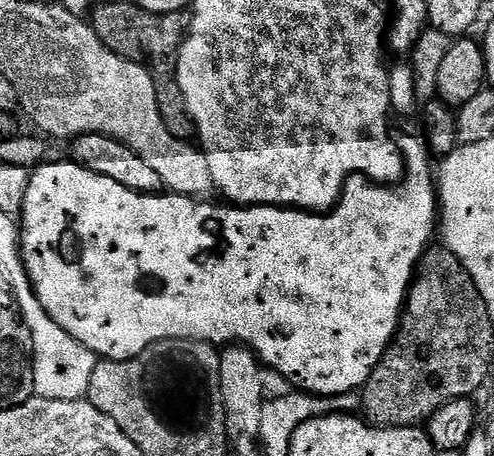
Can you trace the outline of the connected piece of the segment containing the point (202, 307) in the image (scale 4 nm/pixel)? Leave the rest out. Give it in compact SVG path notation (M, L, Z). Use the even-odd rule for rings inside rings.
M403 132L396 138L395 144L398 155L403 157L403 167L405 175L398 184L388 186L382 182L376 182L369 179L368 176L356 174L351 176L345 182L341 198L335 204L334 208L326 214L318 212L305 212L302 208L274 208L271 204L256 204L254 206L228 206L226 203L206 204L208 201L203 198L193 196L181 196L178 194L152 194L149 192L134 192L131 188L121 186L121 182L113 182L113 178L102 176L96 172L91 172L84 168L82 164L74 162L66 162L67 164L49 164L43 162L31 172L31 181L29 182L29 190L25 190L25 206L21 217L21 249L24 266L27 268L27 276L31 279L31 284L35 287L37 298L41 302L41 306L49 314L49 318L53 318L53 322L57 322L57 326L61 326L61 330L65 330L77 342L81 342L81 346L85 346L89 351L95 353L96 357L103 360L133 360L142 357L144 353L150 349L152 344L161 344L169 340L204 340L207 344L216 346L242 346L250 348L255 353L255 357L259 360L260 365L266 366L268 369L275 368L275 372L279 376L284 376L296 389L304 392L311 392L314 396L340 396L346 392L355 392L362 389L367 383L367 379L373 374L373 370L381 362L381 358L385 354L385 350L391 345L395 339L395 334L399 330L405 301L407 298L407 290L411 286L411 281L415 275L415 269L419 266L419 260L428 248L432 247L433 240L431 235L437 232L437 213L439 211L439 197L437 195L437 180L433 175L433 164L431 168L432 153L429 151L428 145L423 144L415 136Z

